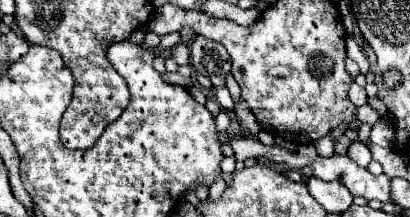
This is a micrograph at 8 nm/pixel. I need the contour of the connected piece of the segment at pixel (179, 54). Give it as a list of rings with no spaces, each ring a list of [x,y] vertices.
[[[179,42],[179,44],[175,44],[173,48],[167,48],[167,50],[171,52],[171,56],[177,64],[187,64],[189,62],[189,46],[185,42]]]

